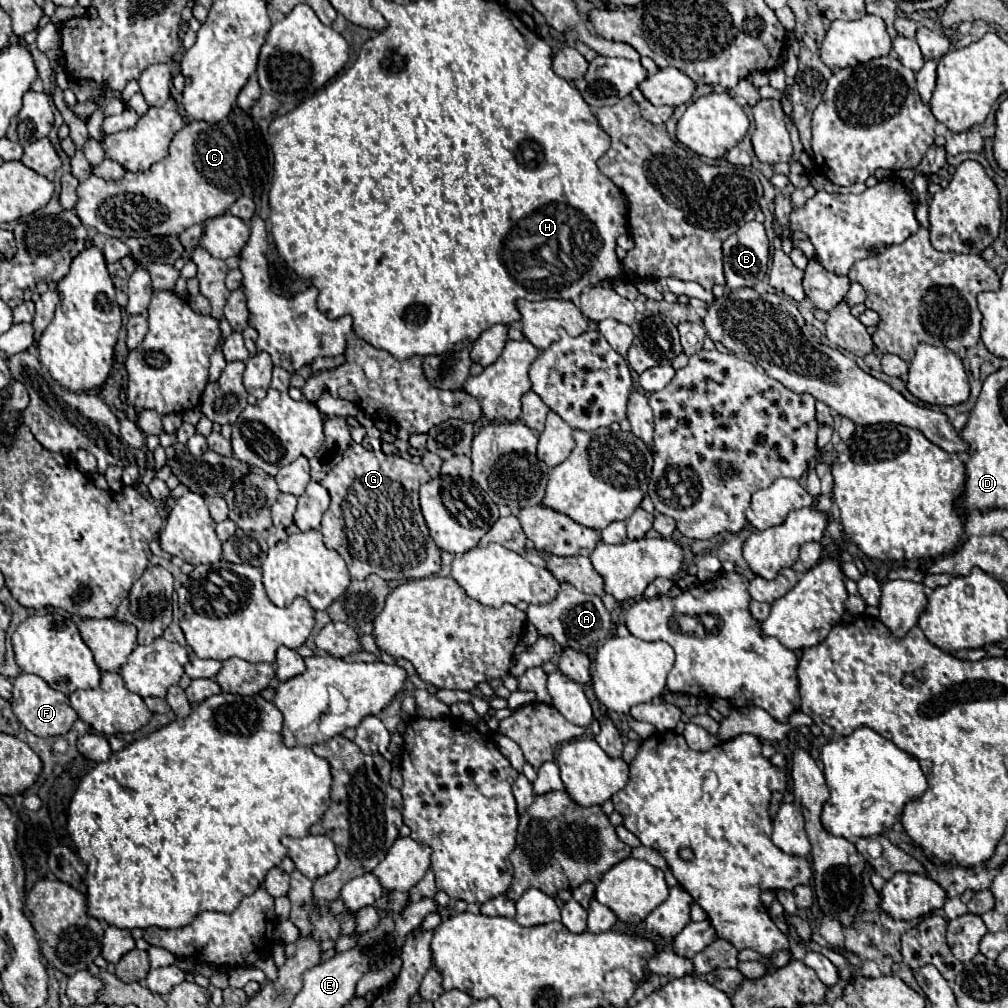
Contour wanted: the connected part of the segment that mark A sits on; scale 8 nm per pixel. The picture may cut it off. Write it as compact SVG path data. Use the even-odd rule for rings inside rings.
M560 584L560 586L562 588L554 602L548 602L542 606L530 606L526 610L528 622L532 622L536 626L540 636L550 636L560 650L572 648L578 652L586 652L590 646L596 646L598 642L602 642L608 636L608 632L612 628L610 612L604 606L600 596L584 594L576 588L572 588L570 584Z

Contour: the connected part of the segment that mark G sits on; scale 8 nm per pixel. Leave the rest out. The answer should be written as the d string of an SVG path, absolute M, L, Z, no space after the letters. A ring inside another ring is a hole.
M362 444L348 446L342 462L334 466L320 484L330 492L330 508L322 518L324 544L336 550L348 564L348 572L354 580L364 580L370 574L378 574L384 580L420 580L440 572L440 548L432 540L424 516L420 512L418 488L428 482L430 476L422 464L408 462L396 454L384 454L382 450L366 450Z

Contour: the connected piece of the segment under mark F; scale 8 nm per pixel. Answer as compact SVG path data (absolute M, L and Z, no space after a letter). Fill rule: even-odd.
M20 674L14 680L14 690L12 690L12 710L16 714L16 718L24 724L26 730L30 730L36 736L58 736L58 734L66 734L72 724L78 720L76 712L72 710L68 696L64 696L58 690L52 690L40 676L34 674Z

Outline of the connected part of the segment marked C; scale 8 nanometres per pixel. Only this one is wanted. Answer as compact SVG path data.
M222 120L222 122L188 122L176 136L174 136L174 140L172 140L172 144L170 144L170 154L162 160L162 162L156 162L150 170L146 170L146 172L126 172L124 174L124 178L120 178L120 180L110 180L110 182L106 182L106 180L102 180L102 178L98 178L98 176L90 176L86 182L82 182L80 186L78 186L78 196L80 196L80 200L78 200L78 204L76 204L76 214L78 214L78 218L84 222L84 226L86 228L94 228L94 230L98 230L100 234L106 234L106 236L112 236L112 238L118 238L118 240L128 240L128 238L132 238L132 236L140 236L140 238L148 238L148 236L168 236L168 234L180 234L180 232L184 232L186 228L190 228L190 226L194 226L194 224L202 224L202 222L206 222L206 220L210 220L210 218L216 218L216 216L222 216L232 204L234 204L234 200L236 198L240 198L242 196L242 188L244 188L244 184L246 184L246 180L248 180L248 172L250 172L250 168L248 168L248 162L246 162L246 158L244 158L244 154L242 154L242 150L240 150L240 144L238 144L238 138L236 138L236 130L234 130L234 126L228 122L228 120Z

